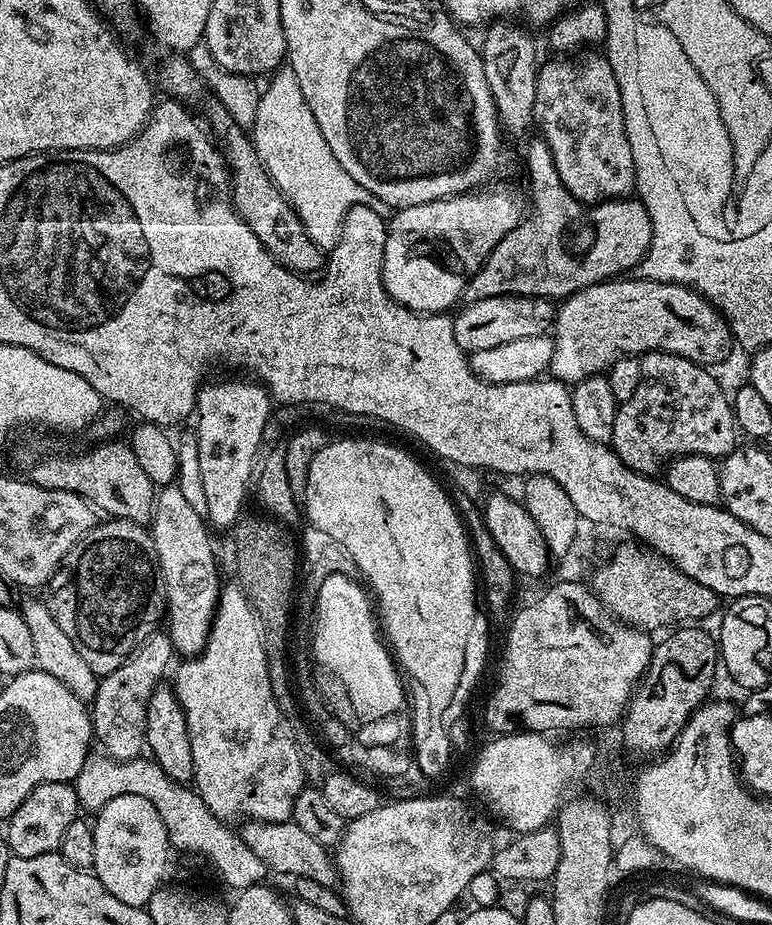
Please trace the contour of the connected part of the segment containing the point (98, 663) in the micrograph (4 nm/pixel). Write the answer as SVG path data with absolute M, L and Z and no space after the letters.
M108 518L97 523L56 569L46 585L47 592L46 603L50 614L54 614L54 622L58 622L59 628L70 637L70 642L74 642L74 650L78 650L78 654L90 662L90 670L94 670L99 677L125 664L141 642L161 627L166 616L160 563L156 560L151 531L132 520Z

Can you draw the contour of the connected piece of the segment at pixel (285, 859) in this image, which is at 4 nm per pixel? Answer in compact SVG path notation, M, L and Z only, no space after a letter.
M249 820L239 829L242 842L262 858L262 862L273 873L281 872L289 878L311 878L313 882L322 882L322 886L336 888L338 873L333 853L322 842L318 842L311 834L306 834L302 826L291 820L282 822L262 822Z

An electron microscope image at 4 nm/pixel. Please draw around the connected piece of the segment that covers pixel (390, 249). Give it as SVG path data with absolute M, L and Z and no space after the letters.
M492 188L465 192L463 196L451 196L449 200L422 202L422 206L410 206L399 209L393 220L387 221L386 254L382 262L382 282L402 306L415 312L447 313L448 307L463 297L470 278L486 262L490 250L519 226L522 219L522 208L516 196L508 188Z

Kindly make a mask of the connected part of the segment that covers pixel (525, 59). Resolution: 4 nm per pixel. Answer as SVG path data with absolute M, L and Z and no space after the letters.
M496 22L487 29L484 36L484 48L482 44L482 55L484 57L484 69L486 70L486 82L490 86L490 94L494 98L496 113L500 119L500 127L509 137L520 136L529 127L533 127L534 121L534 86L536 85L536 74L538 71L538 59L536 60L536 44L532 36L527 32L527 27L516 22Z

